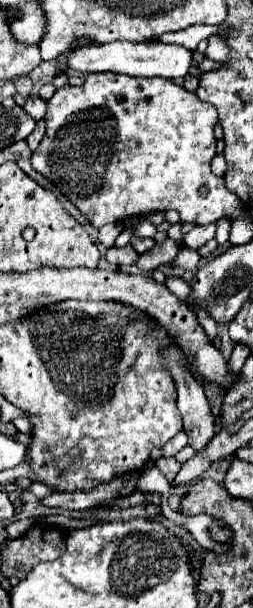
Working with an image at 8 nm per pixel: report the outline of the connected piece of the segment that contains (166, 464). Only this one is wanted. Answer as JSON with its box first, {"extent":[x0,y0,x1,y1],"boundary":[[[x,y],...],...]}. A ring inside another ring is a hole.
{"extent":[155,457,179,481],"boundary":[[[173,457],[171,459],[157,459],[155,465],[167,477],[167,481],[173,481],[175,475],[177,475],[177,471],[179,471],[179,463]]]}

